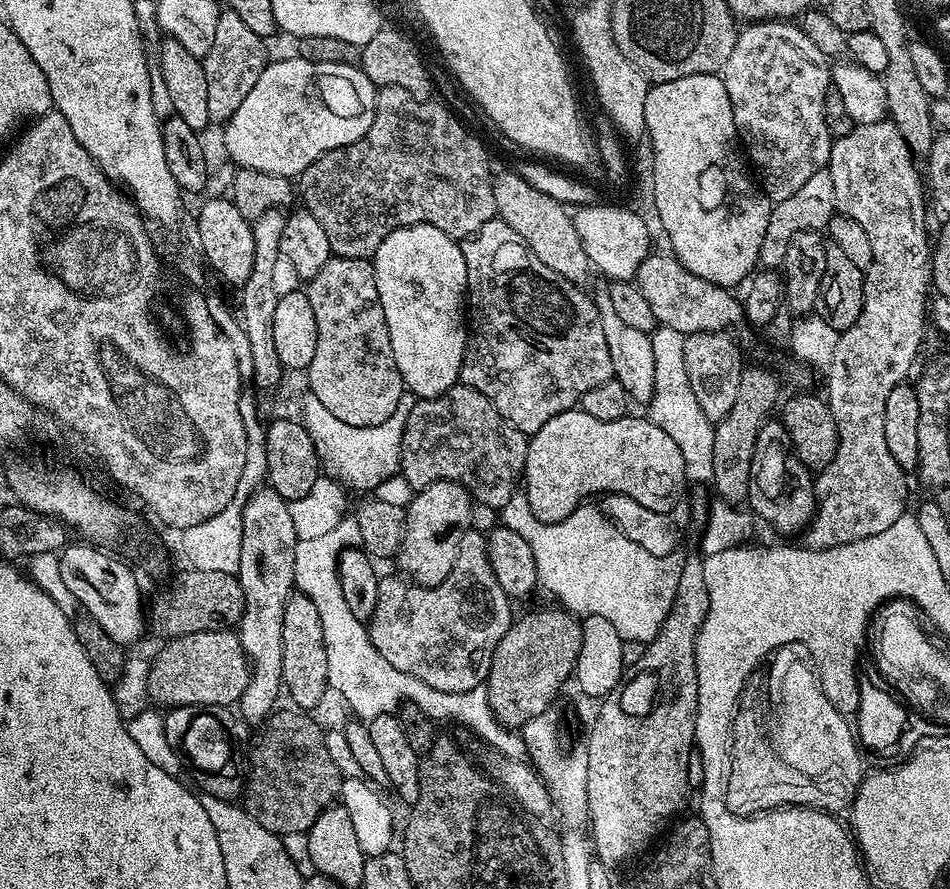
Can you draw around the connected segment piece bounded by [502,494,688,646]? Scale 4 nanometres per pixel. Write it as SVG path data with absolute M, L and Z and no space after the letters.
M517 494L506 502L502 509L503 527L514 530L526 538L531 553L534 554L534 566L538 566L538 584L552 596L557 596L559 607L573 614L601 616L614 626L614 630L625 642L637 640L640 646L648 644L658 634L663 620L667 618L671 603L674 602L678 587L679 572L684 567L687 551L677 548L668 556L655 556L650 550L642 550L638 542L630 542L626 534L620 531L599 507L581 506L557 524L544 524L530 510L528 498Z

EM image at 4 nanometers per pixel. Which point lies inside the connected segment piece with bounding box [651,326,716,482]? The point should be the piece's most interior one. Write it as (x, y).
(671, 387)

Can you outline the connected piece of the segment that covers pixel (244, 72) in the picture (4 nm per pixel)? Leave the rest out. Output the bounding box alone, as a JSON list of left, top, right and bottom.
[202,10,266,122]

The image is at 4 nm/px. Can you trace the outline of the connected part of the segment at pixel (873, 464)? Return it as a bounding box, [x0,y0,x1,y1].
[802,118,930,552]

